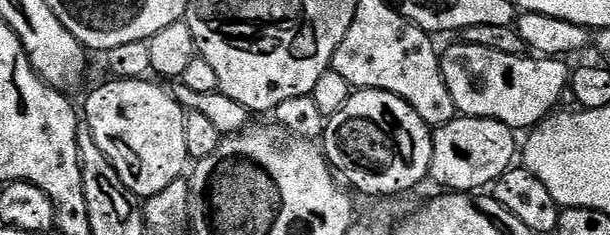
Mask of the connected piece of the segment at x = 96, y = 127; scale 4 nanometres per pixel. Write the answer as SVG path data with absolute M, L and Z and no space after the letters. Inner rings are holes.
M107 79L87 97L85 128L111 161L121 183L125 183L131 194L139 199L148 199L165 190L184 176L189 165L185 147L185 111L168 90L166 93L154 83L159 84L151 79Z

